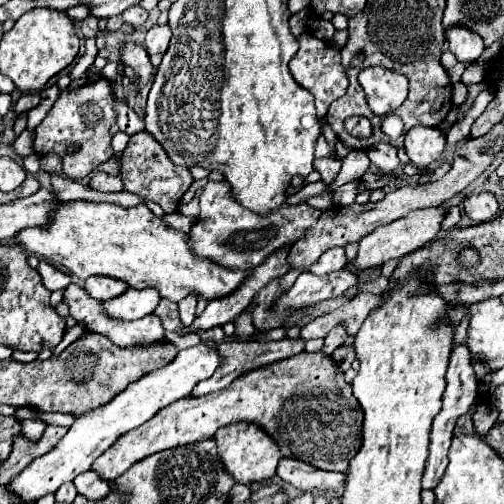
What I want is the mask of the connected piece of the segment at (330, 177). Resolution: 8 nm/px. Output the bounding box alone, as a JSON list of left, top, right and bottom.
[314,157,340,183]

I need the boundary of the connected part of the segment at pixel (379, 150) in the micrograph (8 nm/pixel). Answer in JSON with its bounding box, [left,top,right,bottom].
[368,143,400,173]

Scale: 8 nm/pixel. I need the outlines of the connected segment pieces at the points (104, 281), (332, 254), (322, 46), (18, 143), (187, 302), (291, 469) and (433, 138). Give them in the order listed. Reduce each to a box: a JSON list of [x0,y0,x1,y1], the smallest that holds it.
[[84,277,128,301],[310,247,348,276],[290,31,348,119],[14,131,34,157],[178,295,198,325],[276,457,346,493],[404,127,444,169]]

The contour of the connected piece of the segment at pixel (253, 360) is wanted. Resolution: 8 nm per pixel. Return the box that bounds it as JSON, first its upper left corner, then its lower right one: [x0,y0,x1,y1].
[192,339,304,397]

